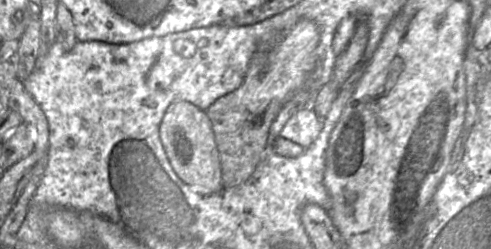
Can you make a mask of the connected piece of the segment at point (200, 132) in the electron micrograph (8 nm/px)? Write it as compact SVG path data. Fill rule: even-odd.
M184 100L170 103L159 125L159 138L173 171L183 183L202 195L215 194L223 189L219 153L204 110Z

